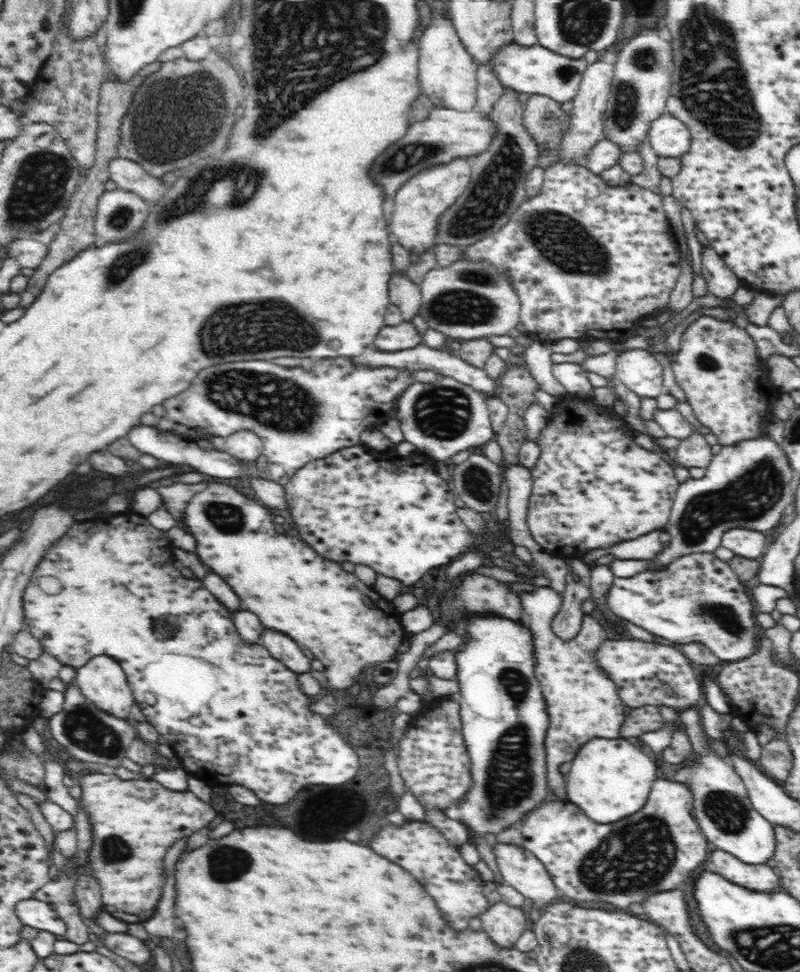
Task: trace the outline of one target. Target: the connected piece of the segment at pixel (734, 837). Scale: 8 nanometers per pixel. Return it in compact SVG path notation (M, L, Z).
M698 702L677 712L693 749L693 761L674 774L674 781L686 784L692 792L693 817L712 846L728 851L744 863L766 863L775 851L774 825L754 809L748 789L734 766L724 760L721 747L706 735L700 715L702 704Z

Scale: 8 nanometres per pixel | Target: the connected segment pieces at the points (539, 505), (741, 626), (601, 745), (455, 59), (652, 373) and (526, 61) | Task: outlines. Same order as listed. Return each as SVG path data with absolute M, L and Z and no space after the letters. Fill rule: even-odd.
M593 388L592 394L588 396L577 396L576 394L567 394L565 397L556 397L557 409L555 412L549 415L548 422L543 428L543 431L537 436L535 440L540 453L536 464L529 468L531 477L533 480L532 494L529 500L528 506L528 528L532 534L533 539L536 539L538 546L542 547L544 551L553 555L561 555L562 557L573 557L580 555L588 550L600 550L612 548L616 544L626 543L629 541L636 541L646 534L652 533L655 530L664 530L669 522L669 518L672 514L672 506L674 506L674 498L676 498L676 492L680 486L680 482L674 475L672 466L661 458L658 453L654 453L644 449L634 441L634 437L639 434L635 429L632 429L628 422L624 418L619 418L613 415L611 408L607 408L600 405L597 402L596 393L597 389Z
M694 552L672 560L672 564L662 565L656 570L636 574L632 578L616 577L605 592L606 606L622 621L631 622L648 632L666 640L688 646L695 642L704 642L710 646L712 654L722 660L739 661L754 655L756 648L756 627L752 618L752 600L740 583L738 576L728 563L720 561L712 552Z
M624 737L591 738L572 761L572 770L565 776L565 793L568 801L587 818L598 823L615 823L617 820L644 808L653 783L658 778L658 766L642 746L634 746Z
M434 1L424 5L427 7L427 21L420 35L420 44L416 45L420 56L420 88L435 106L470 111L477 100L477 74L480 65L473 62L456 34L456 27L453 26L450 16L449 1Z
M626 348L616 355L620 382L638 397L658 398L666 394L662 364L646 349Z
M514 42L500 49L485 66L491 68L491 72L505 89L528 95L542 94L561 104L576 96L583 72L589 65L584 58L567 58L548 51L548 48L541 47L538 43L523 45Z

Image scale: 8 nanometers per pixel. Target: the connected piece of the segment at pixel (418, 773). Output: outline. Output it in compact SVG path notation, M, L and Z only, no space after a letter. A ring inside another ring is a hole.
M442 700L438 708L426 712L420 720L414 722L408 738L402 742L402 762L400 772L410 784L410 790L418 796L422 806L428 810L428 824L440 831L443 838L448 839L451 846L460 846L467 842L468 833L464 825L446 816L440 816L434 808L446 809L452 805L452 800L459 800L464 796L468 786L472 784L470 776L470 760L466 753L464 737L462 737L460 705L458 702Z

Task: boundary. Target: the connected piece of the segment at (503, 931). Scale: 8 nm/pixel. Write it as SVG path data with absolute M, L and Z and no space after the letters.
M503 902L489 905L479 918L487 935L499 948L515 948L518 938L531 925L525 908L515 908Z

